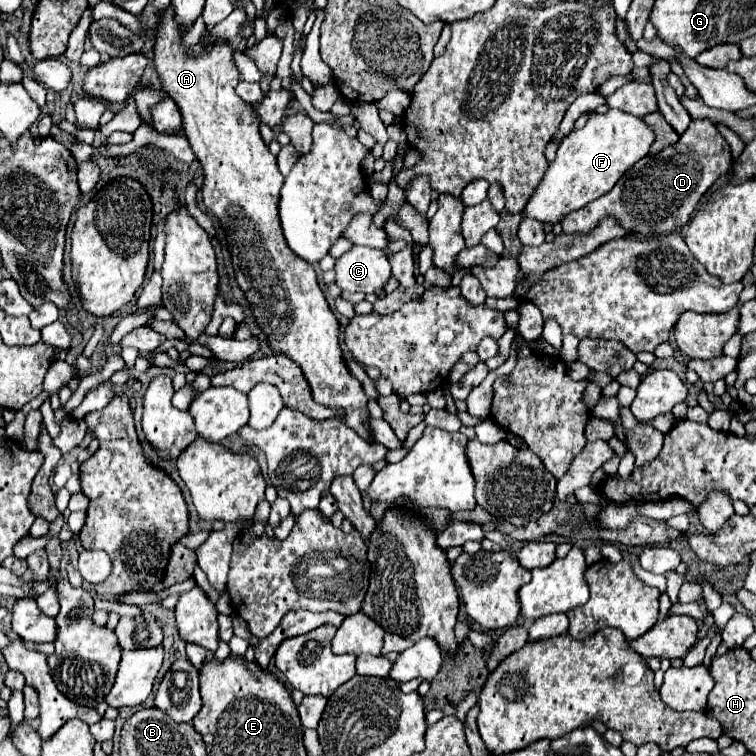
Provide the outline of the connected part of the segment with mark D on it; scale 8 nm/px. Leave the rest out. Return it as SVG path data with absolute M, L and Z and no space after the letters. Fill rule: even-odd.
M692 120L688 130L680 136L680 140L660 154L648 154L644 160L636 162L626 174L620 176L620 182L588 206L574 210L564 218L564 232L568 234L588 234L596 228L604 218L616 218L616 222L628 230L658 230L658 234L672 234L680 232L684 224L690 220L696 204L700 202L702 194L716 182L720 174L730 168L732 154L730 144L724 136L716 130L712 120Z

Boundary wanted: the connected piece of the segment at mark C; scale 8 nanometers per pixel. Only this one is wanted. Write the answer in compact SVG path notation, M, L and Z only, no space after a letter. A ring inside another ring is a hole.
M352 246L336 262L336 284L346 292L380 294L390 280L390 264L382 250Z

